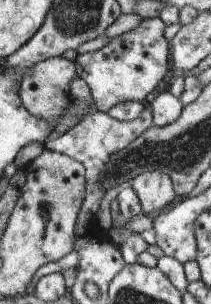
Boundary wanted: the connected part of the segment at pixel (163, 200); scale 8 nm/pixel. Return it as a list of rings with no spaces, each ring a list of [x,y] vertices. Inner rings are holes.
[[[148,170],[136,176],[131,185],[138,196],[141,213],[145,216],[152,216],[160,210],[169,208],[177,196],[174,182],[158,170]]]

